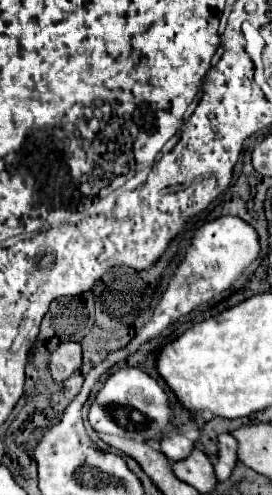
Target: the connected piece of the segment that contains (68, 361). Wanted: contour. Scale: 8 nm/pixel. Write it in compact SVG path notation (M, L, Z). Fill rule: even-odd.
M61 342L49 356L49 372L55 382L67 380L81 368L81 346L77 342Z

